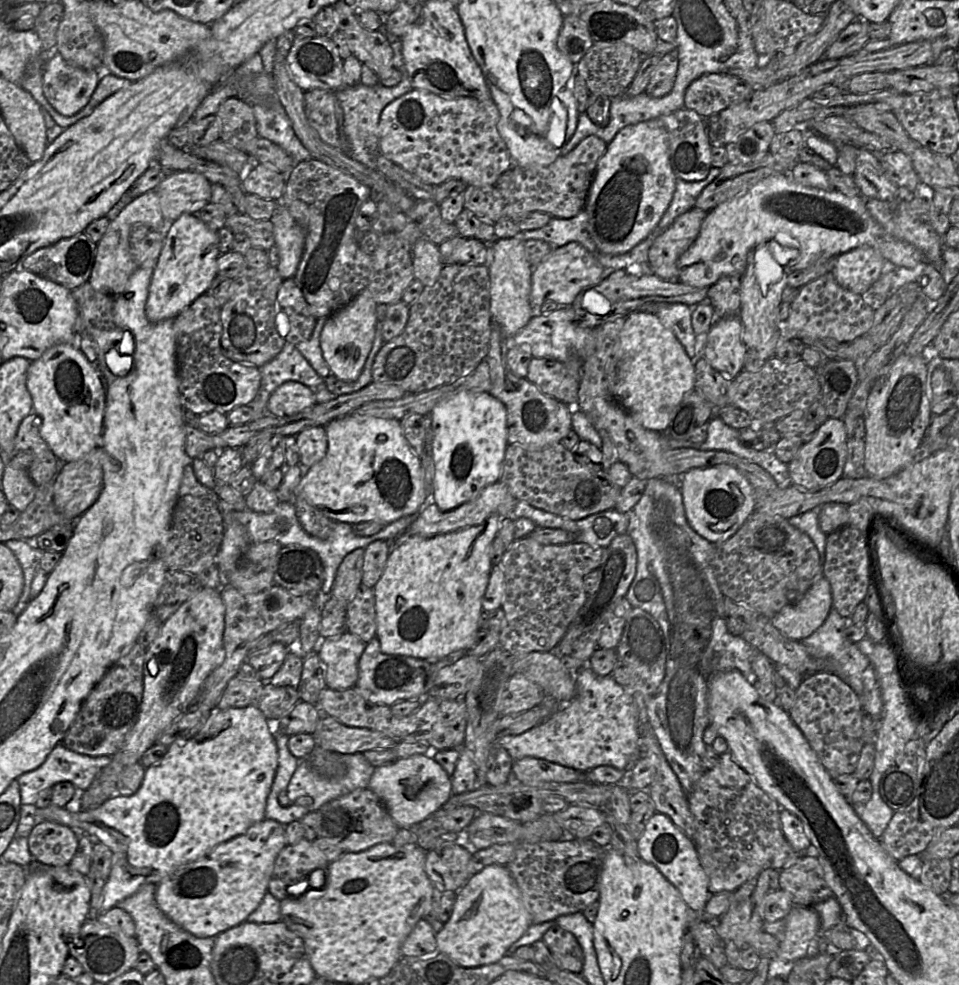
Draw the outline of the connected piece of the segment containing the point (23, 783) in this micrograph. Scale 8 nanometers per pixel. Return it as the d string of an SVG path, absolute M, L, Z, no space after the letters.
M58 743L41 766L17 778L20 786L21 804L35 805L38 795L42 790L53 787L59 782L71 782L79 792L84 792L89 788L101 770L110 762L111 756L91 757L74 752L62 743Z

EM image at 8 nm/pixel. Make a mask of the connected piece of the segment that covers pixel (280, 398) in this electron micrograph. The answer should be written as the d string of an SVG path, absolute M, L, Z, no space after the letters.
M288 381L277 387L270 395L267 412L276 417L298 414L316 404L315 393L308 386Z

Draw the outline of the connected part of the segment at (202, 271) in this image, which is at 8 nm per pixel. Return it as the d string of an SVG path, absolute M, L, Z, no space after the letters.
M181 214L167 225L165 232L145 305L146 317L153 323L175 318L196 298L206 293L217 275L217 259L220 255L217 231L208 228L194 214Z

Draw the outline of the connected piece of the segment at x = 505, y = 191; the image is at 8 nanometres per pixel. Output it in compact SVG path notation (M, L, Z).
M591 135L584 138L570 153L557 157L548 165L520 166L514 163L512 181L507 188L468 186L463 193L464 208L493 225L502 218L518 223L534 211L562 219L572 218L584 209L598 161L607 145L599 137Z

